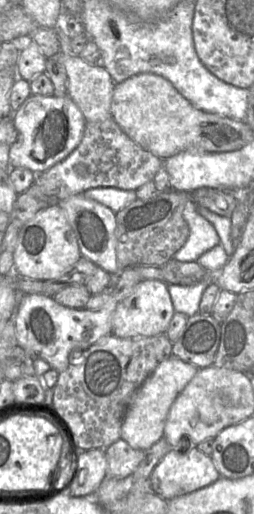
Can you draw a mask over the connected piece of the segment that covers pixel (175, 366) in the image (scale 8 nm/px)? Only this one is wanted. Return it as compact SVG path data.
M173 355L163 360L134 392L123 418L121 439L131 447L140 450L146 450L159 441L163 437L167 415L172 403L198 370L199 368L196 366Z

